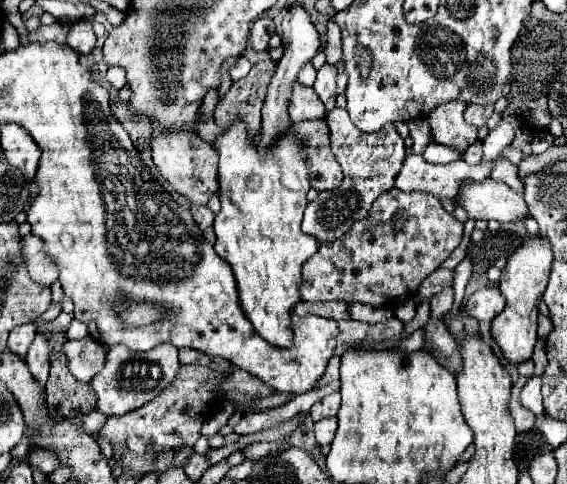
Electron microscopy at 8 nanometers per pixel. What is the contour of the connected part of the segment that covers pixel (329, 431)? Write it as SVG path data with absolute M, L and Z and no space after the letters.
M335 417L317 421L317 423L315 423L317 443L319 443L319 445L329 445L329 443L333 441L333 437L335 437L335 431L337 431L337 419L335 419Z

